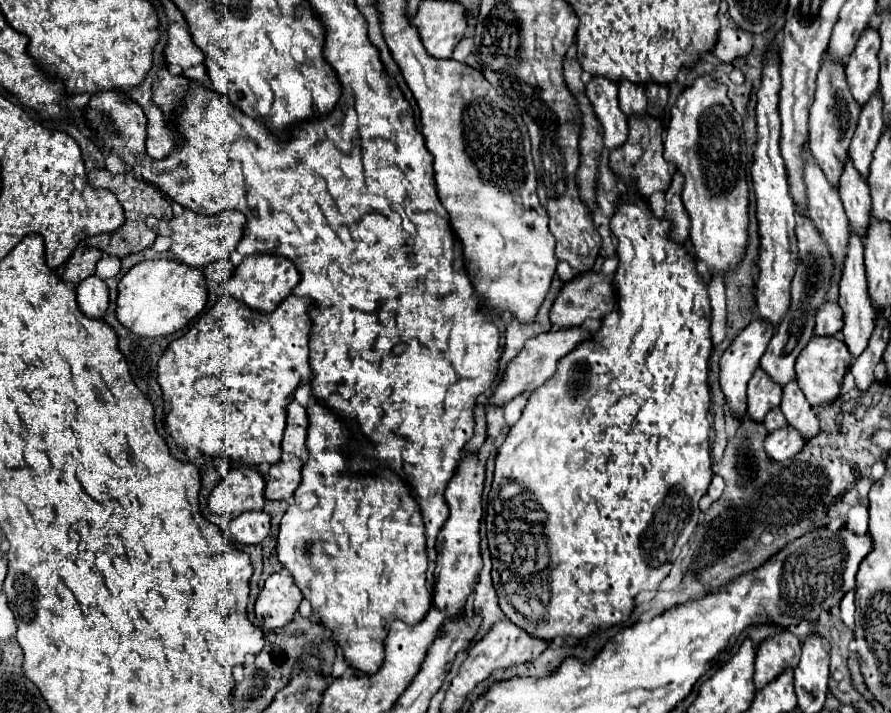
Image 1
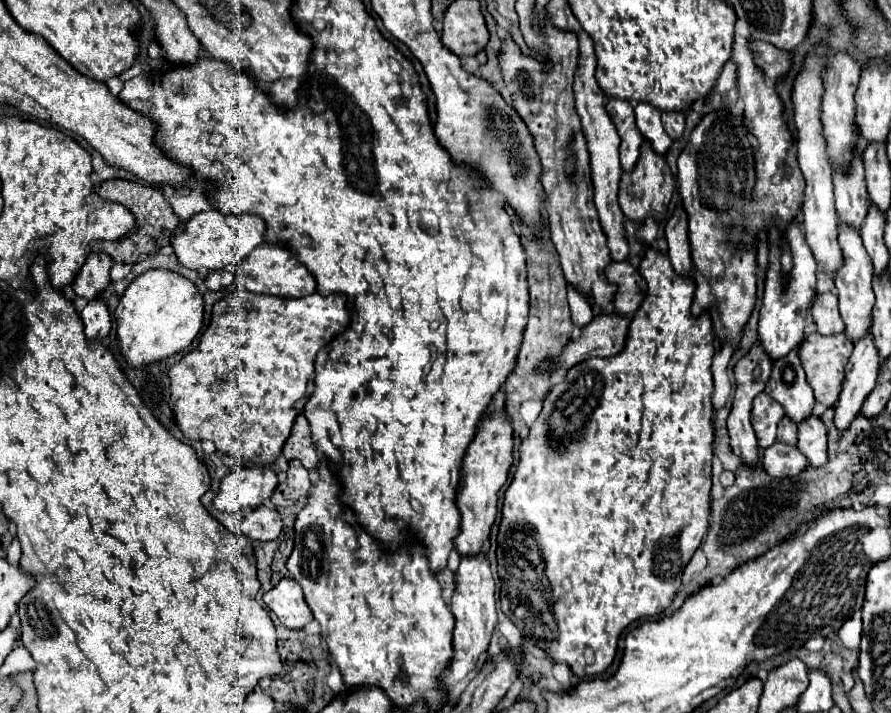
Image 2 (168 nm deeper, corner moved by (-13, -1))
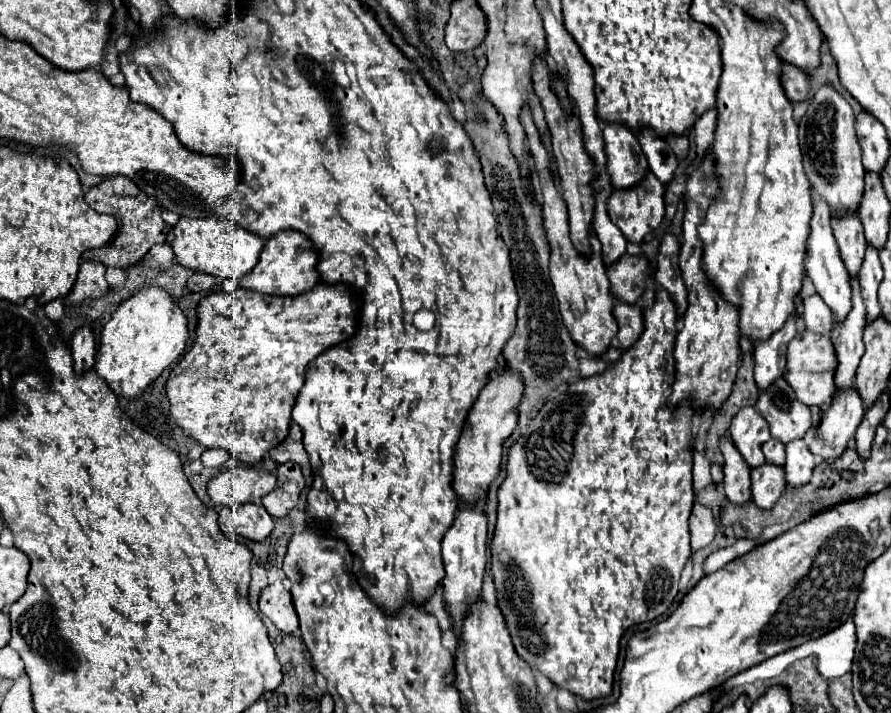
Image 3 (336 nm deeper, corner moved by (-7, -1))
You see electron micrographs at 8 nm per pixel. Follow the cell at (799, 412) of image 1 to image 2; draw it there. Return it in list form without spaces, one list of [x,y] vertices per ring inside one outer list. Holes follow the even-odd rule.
[[[811,414],[805,422],[799,422],[797,448],[809,458],[811,466],[821,466],[827,460],[827,428],[819,416]]]

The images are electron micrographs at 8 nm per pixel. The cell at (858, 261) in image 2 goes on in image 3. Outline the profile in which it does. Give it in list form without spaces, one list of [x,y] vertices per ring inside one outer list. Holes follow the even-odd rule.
[[[851,280],[851,286],[853,286],[853,308],[845,318],[845,322],[841,322],[841,326],[837,324],[831,330],[831,342],[835,346],[837,360],[839,360],[839,366],[835,370],[837,394],[847,388],[853,388],[855,370],[865,350],[861,342],[861,334],[865,330],[865,304],[861,298],[859,280]]]

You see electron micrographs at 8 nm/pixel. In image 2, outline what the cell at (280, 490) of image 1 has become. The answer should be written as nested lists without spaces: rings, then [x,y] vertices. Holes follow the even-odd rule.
[[[291,460],[289,462],[289,470],[287,470],[287,480],[281,482],[273,496],[271,502],[275,506],[293,506],[297,504],[303,496],[307,496],[311,488],[311,480],[309,480],[309,472],[303,468],[303,464],[299,460]]]

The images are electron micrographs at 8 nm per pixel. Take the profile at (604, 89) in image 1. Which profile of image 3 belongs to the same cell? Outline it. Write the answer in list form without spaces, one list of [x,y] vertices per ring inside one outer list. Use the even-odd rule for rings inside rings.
[[[607,124],[607,128],[603,128],[603,142],[611,186],[621,190],[637,186],[637,182],[641,182],[649,170],[637,134],[633,134],[633,130],[627,126]]]

